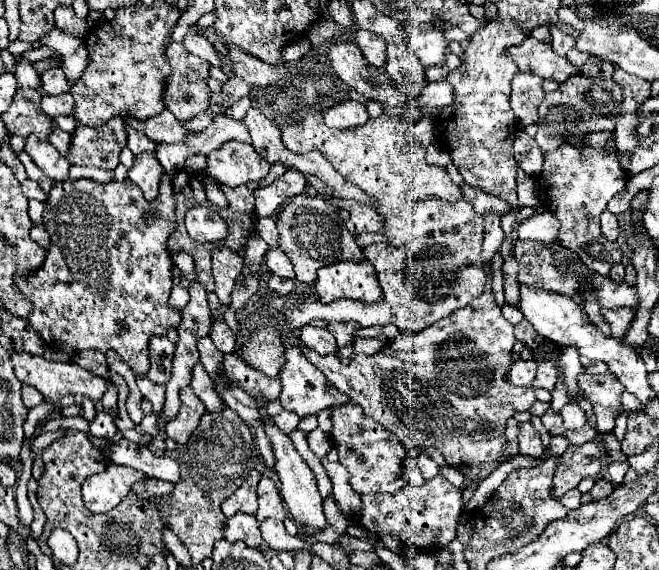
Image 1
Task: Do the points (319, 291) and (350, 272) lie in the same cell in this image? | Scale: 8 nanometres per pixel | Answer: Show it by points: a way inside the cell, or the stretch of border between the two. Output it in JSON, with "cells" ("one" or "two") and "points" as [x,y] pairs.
{"cells":"one","points":[[332,287],[340,279]]}

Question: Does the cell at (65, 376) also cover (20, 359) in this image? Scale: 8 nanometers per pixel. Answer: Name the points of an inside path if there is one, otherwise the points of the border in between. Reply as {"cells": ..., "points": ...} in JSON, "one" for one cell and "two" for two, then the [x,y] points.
{"cells":"one","points":[[45,375]]}

